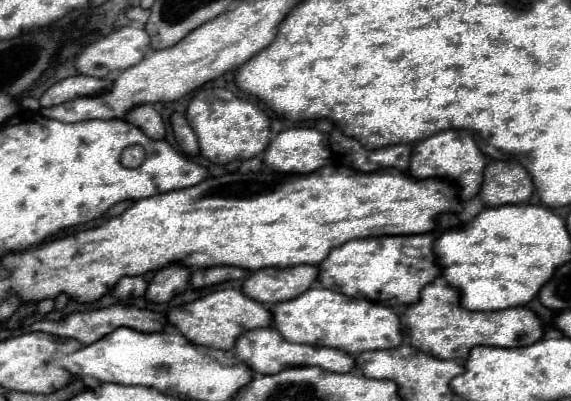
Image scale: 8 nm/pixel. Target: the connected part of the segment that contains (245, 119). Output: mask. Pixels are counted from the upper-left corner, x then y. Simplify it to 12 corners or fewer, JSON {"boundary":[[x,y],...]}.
{"boundary":[[226,89],[188,105],[200,153],[246,161],[270,143],[270,119]]}

